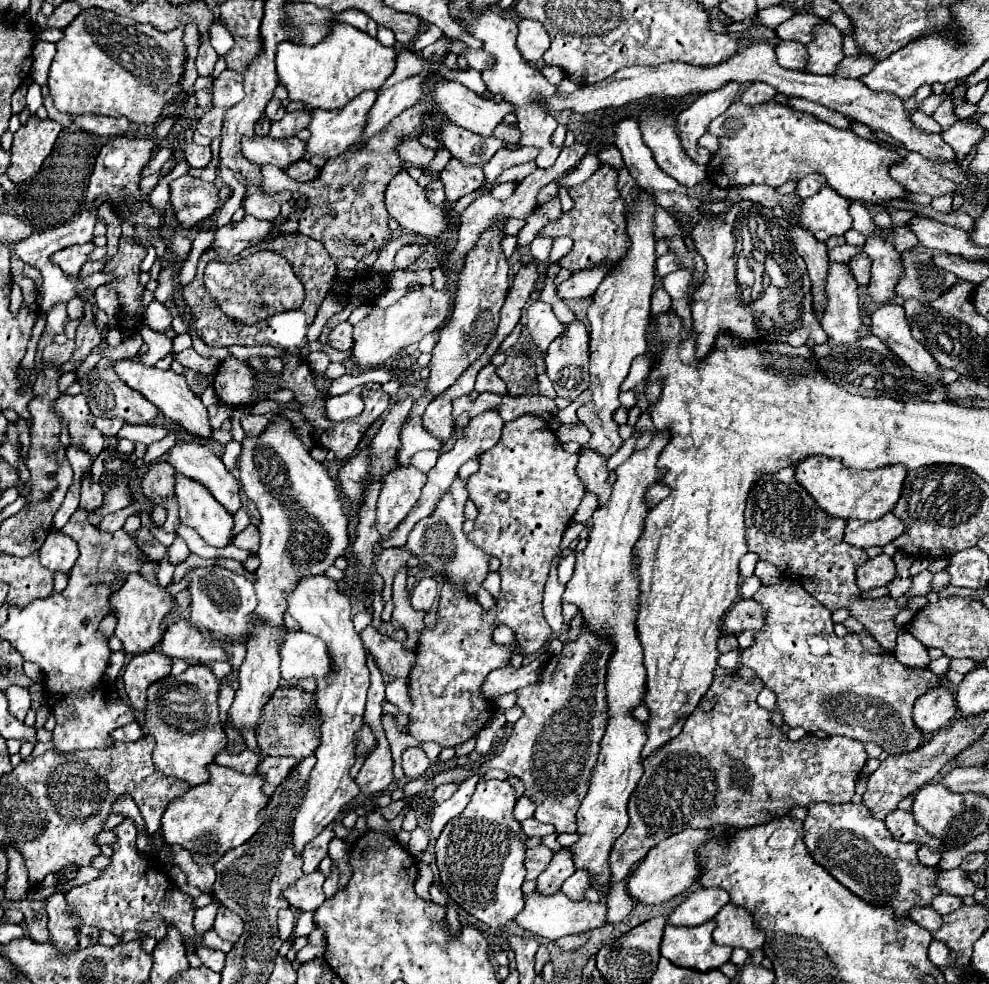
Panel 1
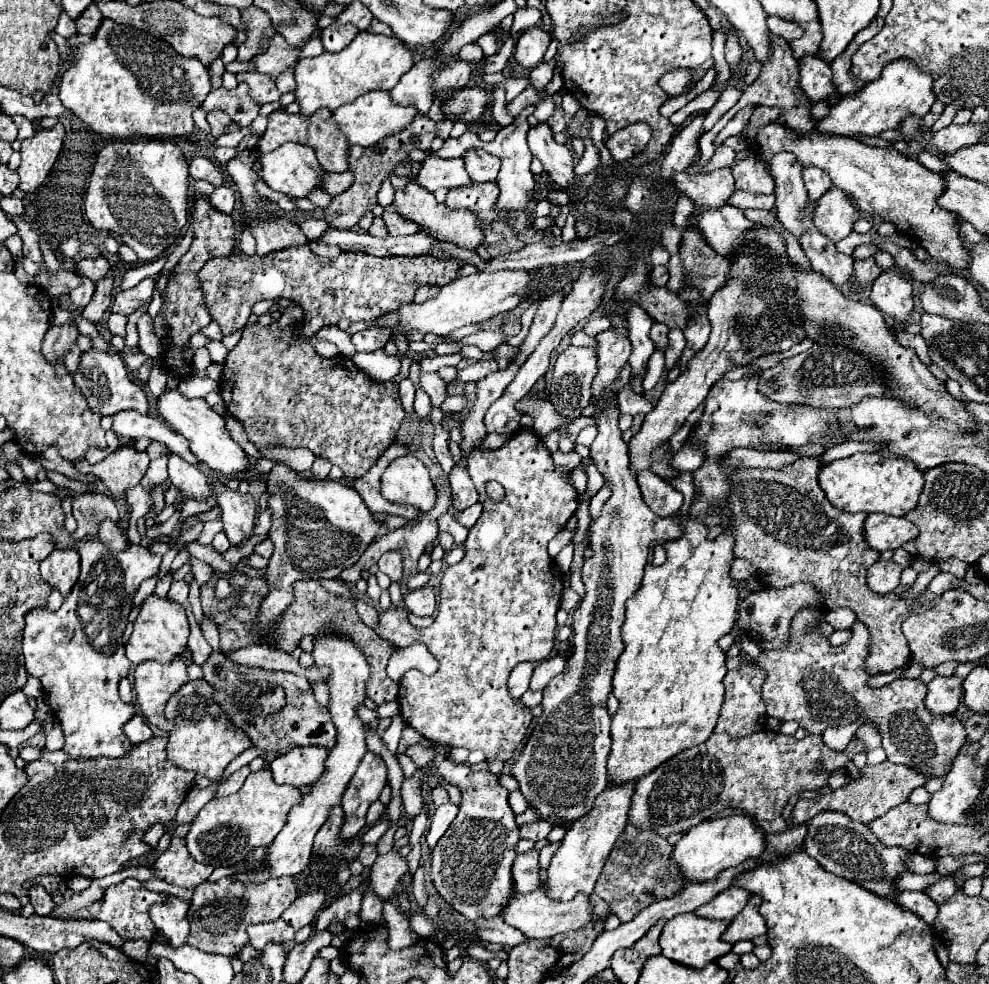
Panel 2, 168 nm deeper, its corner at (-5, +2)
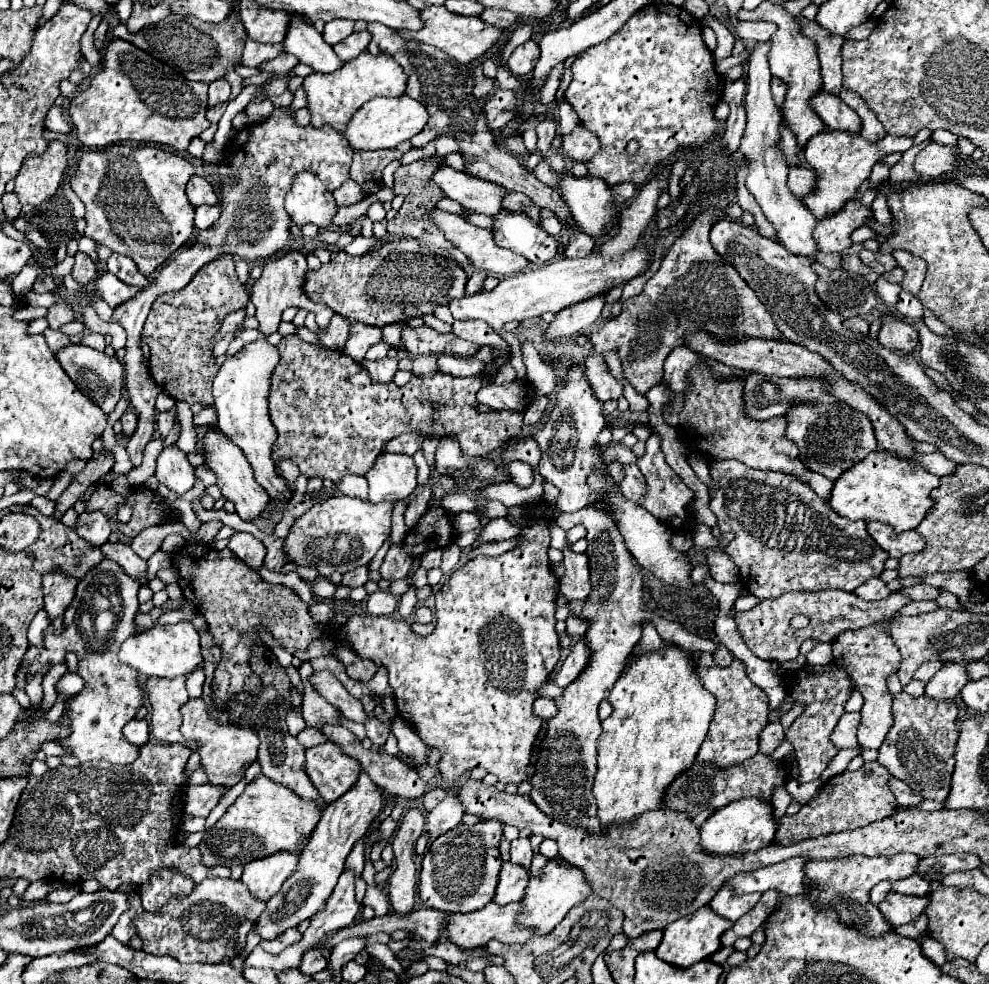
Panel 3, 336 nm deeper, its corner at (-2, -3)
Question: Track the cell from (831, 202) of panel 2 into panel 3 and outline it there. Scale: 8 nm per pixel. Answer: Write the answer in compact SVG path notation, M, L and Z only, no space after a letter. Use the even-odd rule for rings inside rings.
M848 200L842 210L832 216L826 216L818 222L814 230L814 238L818 242L820 252L842 252L850 242L852 230L864 224L866 218L872 216L872 210L858 200Z

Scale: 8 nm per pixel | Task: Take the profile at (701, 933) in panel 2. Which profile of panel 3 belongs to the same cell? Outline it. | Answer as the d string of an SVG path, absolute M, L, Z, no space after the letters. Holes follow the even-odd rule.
M708 906L706 908L698 908L698 912L690 914L690 916L682 916L680 920L674 920L674 924L668 924L664 928L664 938L660 942L660 946L656 948L656 956L672 966L678 968L690 968L696 962L702 962L706 958L710 958L714 952L720 950L720 936L732 928L732 922L714 914Z

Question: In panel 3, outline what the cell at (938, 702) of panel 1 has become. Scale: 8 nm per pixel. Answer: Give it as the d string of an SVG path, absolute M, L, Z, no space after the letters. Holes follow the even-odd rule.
M964 662L944 664L944 668L926 684L926 696L930 700L954 700L962 686L968 682Z

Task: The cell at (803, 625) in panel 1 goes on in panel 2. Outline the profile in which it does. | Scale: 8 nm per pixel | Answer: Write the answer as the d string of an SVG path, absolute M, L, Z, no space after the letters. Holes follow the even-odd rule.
M815 607L801 609L793 617L793 623L791 623L789 647L783 647L781 651L763 651L757 659L753 659L769 675L763 685L763 701L767 705L767 715L775 717L775 719L795 719L799 723L799 727L803 727L809 735L821 735L827 727L849 725L857 717L863 717L861 713L865 713L865 719L877 723L877 729L881 731L887 761L911 767L911 769L919 771L921 775L927 775L929 779L947 775L953 759L957 757L957 753L961 749L961 743L967 737L961 721L955 715L933 715L931 711L927 711L923 705L927 687L923 683L919 683L917 679L895 679L891 685L885 685L881 689L869 689L867 679L871 675L867 675L863 669L863 661L869 651L867 649L869 631L865 629L863 623L855 621L855 625L851 629L851 641L845 645L839 645L839 647L831 647L829 641L819 633L817 627L811 633L805 633L805 627L813 621L821 621L821 617L823 617L823 611L819 611Z

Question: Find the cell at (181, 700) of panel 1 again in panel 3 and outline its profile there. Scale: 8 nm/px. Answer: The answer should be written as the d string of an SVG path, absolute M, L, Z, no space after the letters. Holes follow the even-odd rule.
M196 698L188 700L180 708L182 714L182 726L180 732L186 736L186 740L194 740L198 744L198 754L202 758L202 768L210 780L210 784L220 784L226 788L232 788L244 774L244 770L256 760L258 756L258 734L252 728L236 726L236 724L216 724L206 714L206 704Z

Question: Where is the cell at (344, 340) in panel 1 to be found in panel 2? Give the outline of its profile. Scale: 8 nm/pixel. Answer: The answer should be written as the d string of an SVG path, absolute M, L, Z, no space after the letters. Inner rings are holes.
M365 329L351 337L357 351L377 351L383 349L385 343L391 339L389 329Z

